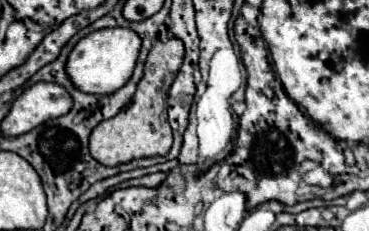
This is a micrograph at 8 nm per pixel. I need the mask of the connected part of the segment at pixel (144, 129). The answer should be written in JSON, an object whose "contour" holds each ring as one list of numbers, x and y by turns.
{"contour":[[169,38,167,42,157,40,151,46,145,62,143,78,137,84,137,92,133,94,129,106,125,106,125,110,121,110,117,116,97,124,97,128,91,132,89,148,91,148,91,156,97,162,105,166,117,166,133,158,157,156,169,152,173,144,173,134,167,122,167,96,181,68,183,56,185,56,185,44,179,38]]}

